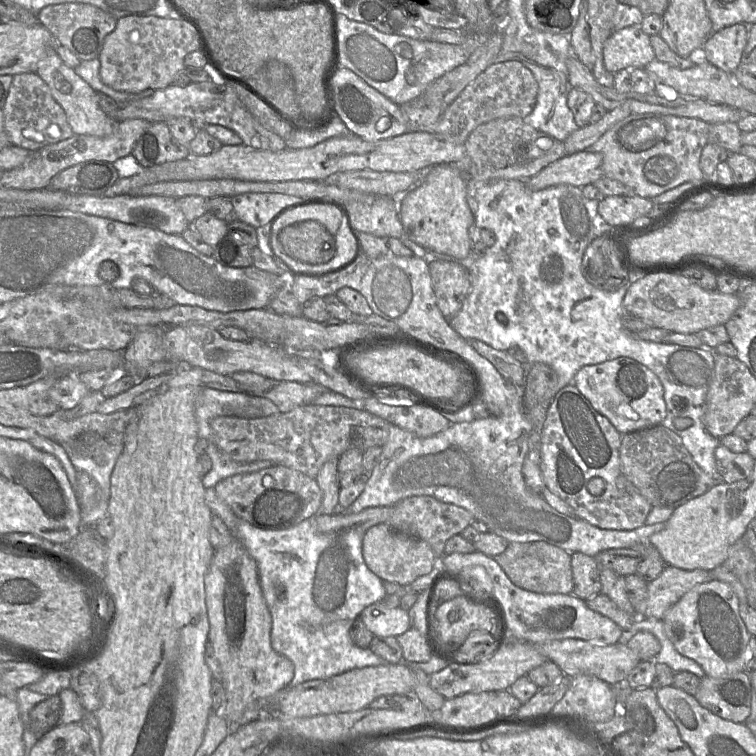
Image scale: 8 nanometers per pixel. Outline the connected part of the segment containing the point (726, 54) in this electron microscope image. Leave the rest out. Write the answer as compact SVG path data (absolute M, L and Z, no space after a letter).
M737 23L711 34L703 45L707 61L732 75L741 64L748 28L744 23Z

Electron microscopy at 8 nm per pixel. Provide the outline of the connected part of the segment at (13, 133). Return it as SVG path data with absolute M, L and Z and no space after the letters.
M36 72L13 75L2 111L10 144L31 152L75 135L64 109L54 99L49 86Z

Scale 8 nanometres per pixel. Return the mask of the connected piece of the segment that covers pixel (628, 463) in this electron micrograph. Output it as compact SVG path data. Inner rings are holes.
M661 424L622 434L619 457L622 473L652 507L674 510L718 483L694 462L680 436Z

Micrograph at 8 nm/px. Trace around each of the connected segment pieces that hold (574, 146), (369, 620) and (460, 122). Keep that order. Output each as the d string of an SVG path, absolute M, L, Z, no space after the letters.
M624 104L613 110L607 111L599 121L579 127L563 141L566 155L585 151L615 124L627 118L631 114L632 111L629 105Z
M382 602L367 606L360 614L363 623L374 636L398 637L410 628L408 611L391 608Z
M519 61L493 64L480 73L462 93L447 106L437 125L436 132L455 142L465 143L479 125L502 118L524 118L536 104L538 83L532 72Z

